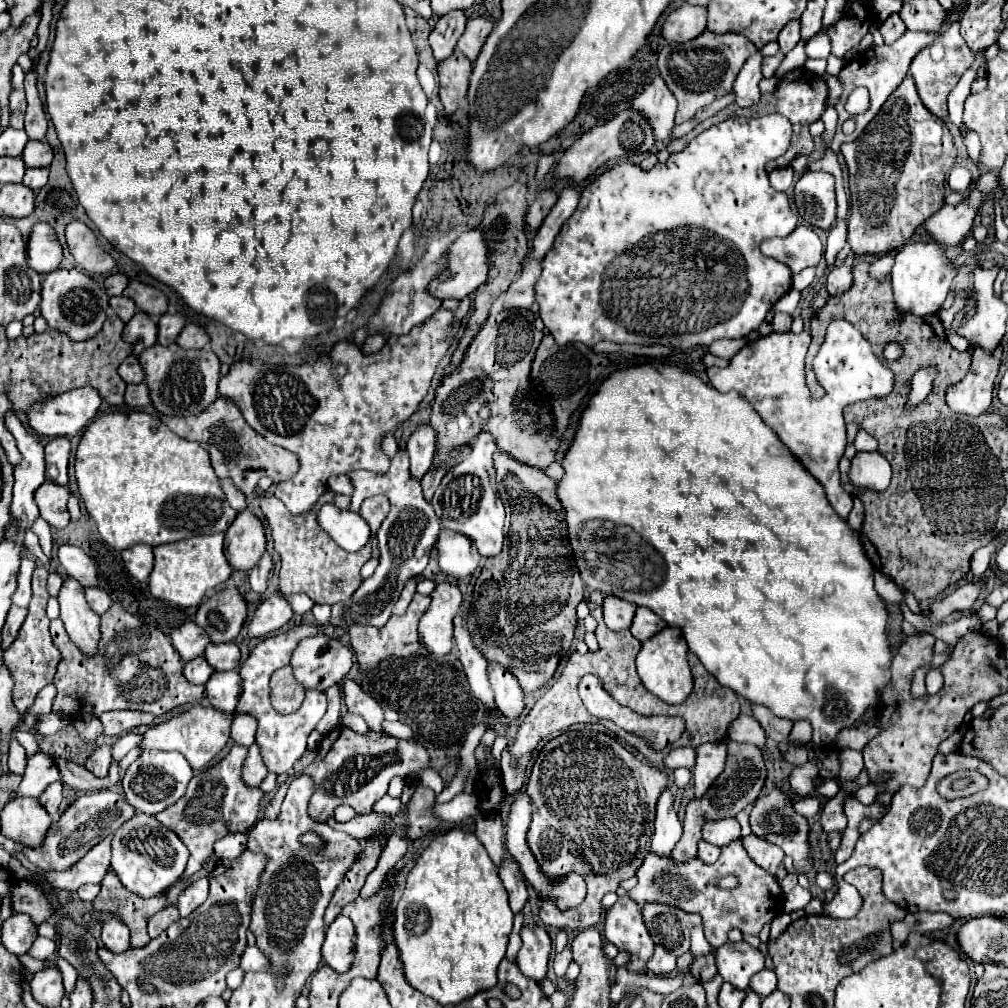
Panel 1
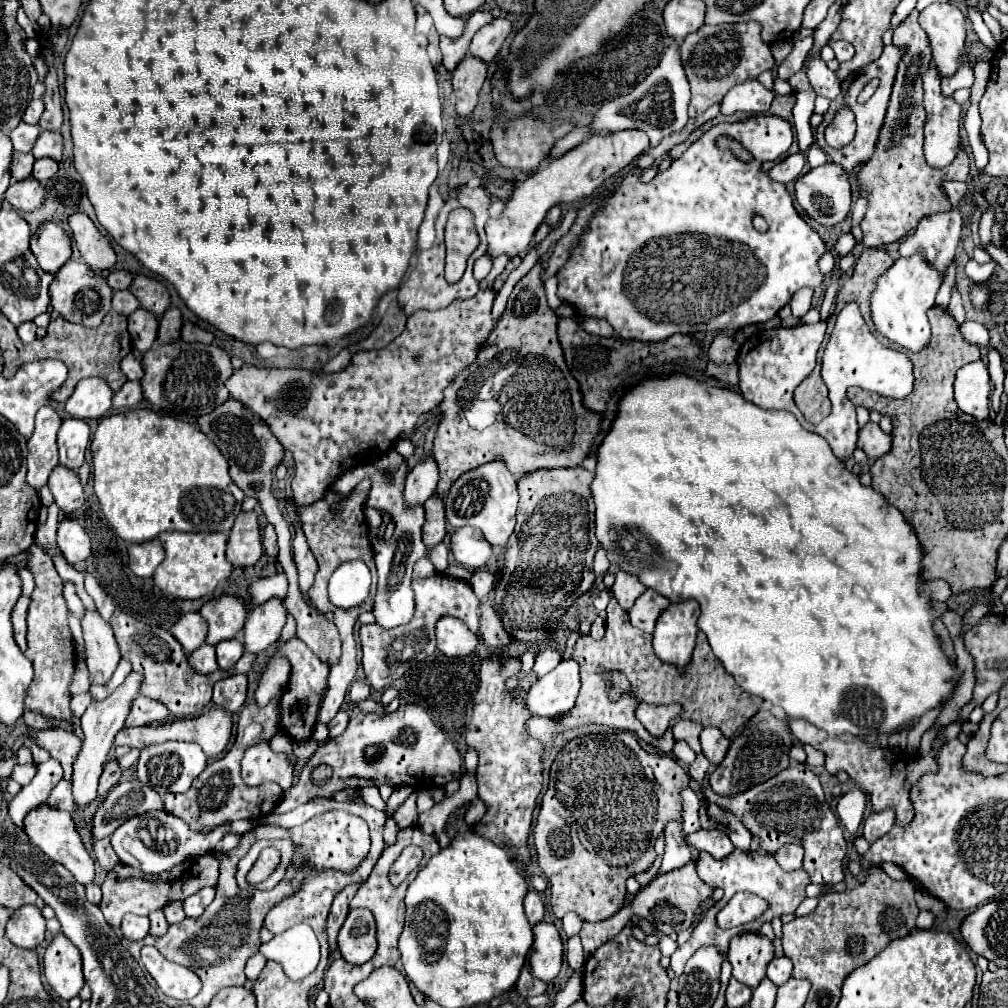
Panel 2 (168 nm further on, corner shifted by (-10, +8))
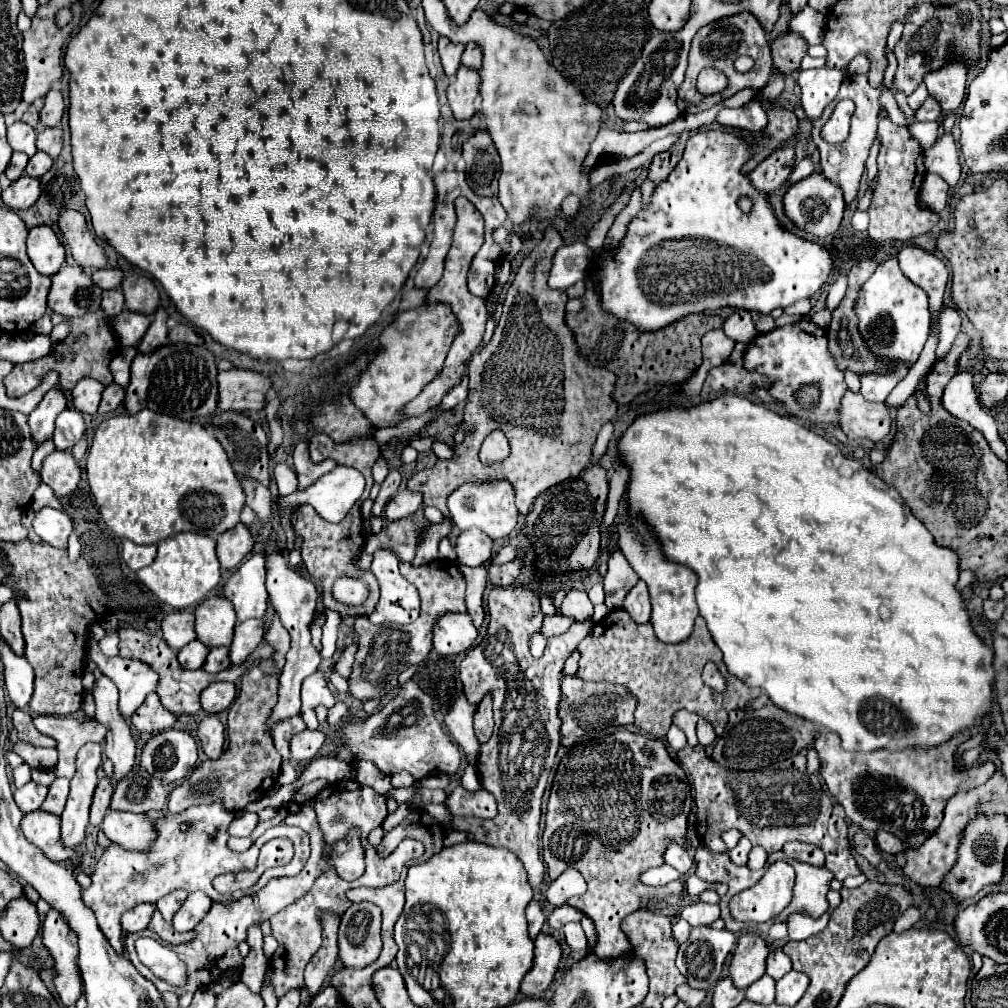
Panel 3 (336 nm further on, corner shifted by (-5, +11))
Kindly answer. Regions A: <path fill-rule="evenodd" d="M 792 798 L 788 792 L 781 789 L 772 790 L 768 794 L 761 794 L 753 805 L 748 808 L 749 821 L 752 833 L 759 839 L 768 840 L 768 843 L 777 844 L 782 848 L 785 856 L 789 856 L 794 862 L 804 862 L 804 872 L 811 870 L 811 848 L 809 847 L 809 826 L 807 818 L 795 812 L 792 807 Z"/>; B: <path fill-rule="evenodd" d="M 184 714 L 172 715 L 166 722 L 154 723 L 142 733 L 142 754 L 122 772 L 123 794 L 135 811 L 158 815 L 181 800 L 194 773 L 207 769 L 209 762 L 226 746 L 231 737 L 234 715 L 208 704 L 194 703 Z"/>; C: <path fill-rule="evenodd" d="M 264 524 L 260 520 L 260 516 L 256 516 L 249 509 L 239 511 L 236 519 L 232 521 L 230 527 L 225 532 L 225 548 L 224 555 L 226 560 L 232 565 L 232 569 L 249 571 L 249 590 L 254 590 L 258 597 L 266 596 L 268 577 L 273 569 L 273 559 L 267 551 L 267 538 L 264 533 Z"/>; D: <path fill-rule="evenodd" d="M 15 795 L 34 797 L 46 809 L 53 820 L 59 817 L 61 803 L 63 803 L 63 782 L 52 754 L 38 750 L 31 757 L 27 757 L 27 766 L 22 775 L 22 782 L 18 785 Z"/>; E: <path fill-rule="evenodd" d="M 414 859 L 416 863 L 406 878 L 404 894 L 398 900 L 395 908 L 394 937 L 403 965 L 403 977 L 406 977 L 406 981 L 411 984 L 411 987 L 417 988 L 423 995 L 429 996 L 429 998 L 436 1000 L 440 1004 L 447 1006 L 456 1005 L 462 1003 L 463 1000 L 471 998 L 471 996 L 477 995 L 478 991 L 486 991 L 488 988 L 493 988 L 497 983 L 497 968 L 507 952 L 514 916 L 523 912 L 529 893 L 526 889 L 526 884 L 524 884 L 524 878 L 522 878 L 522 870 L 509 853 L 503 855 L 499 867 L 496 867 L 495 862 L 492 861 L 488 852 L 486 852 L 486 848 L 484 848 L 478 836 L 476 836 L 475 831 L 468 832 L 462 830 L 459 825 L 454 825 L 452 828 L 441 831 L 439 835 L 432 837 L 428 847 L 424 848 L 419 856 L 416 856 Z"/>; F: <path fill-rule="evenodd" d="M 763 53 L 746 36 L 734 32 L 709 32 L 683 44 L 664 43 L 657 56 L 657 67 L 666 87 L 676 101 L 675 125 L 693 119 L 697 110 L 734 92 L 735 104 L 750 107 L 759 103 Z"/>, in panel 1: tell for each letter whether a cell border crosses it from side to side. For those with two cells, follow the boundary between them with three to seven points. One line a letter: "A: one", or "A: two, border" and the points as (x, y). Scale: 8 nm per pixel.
A: one
B: two, border (143, 749), (155, 748), (178, 751), (185, 757), (194, 772)
C: two, border (267, 551), (258, 561), (248, 570)
D: two, border (60, 780), (51, 782), (41, 792), (38, 796), (39, 798)
E: two, border (498, 867), (497, 872), (508, 896), (510, 911), (514, 915)
F: two, border (756, 50), (741, 65), (732, 84), (733, 91)

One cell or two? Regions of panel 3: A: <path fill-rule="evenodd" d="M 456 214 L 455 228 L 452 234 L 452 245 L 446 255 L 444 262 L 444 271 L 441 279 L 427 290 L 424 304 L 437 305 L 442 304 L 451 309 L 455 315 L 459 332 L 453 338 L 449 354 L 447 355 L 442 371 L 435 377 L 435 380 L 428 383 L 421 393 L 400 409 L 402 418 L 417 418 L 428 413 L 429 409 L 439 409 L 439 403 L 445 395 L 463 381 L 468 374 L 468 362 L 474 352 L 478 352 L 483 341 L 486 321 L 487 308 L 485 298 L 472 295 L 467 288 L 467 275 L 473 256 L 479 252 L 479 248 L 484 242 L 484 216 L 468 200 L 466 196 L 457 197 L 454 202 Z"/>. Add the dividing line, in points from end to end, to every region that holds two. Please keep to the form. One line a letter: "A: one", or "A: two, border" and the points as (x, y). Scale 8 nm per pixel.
A: one

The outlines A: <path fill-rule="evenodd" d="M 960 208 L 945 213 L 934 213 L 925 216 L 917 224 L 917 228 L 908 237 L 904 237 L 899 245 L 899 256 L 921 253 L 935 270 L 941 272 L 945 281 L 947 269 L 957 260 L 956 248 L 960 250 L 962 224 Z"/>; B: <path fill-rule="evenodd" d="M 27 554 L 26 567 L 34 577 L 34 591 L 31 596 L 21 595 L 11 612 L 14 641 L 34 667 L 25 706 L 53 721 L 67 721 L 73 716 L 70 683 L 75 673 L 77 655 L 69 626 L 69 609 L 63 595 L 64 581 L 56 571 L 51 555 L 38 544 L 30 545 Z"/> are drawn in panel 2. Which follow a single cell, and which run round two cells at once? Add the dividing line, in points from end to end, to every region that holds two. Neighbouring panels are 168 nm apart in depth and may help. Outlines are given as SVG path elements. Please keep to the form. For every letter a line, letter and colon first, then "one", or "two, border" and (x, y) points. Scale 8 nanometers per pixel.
A: one
B: two, border (30, 596), (26, 612), (26, 648), (23, 652)

